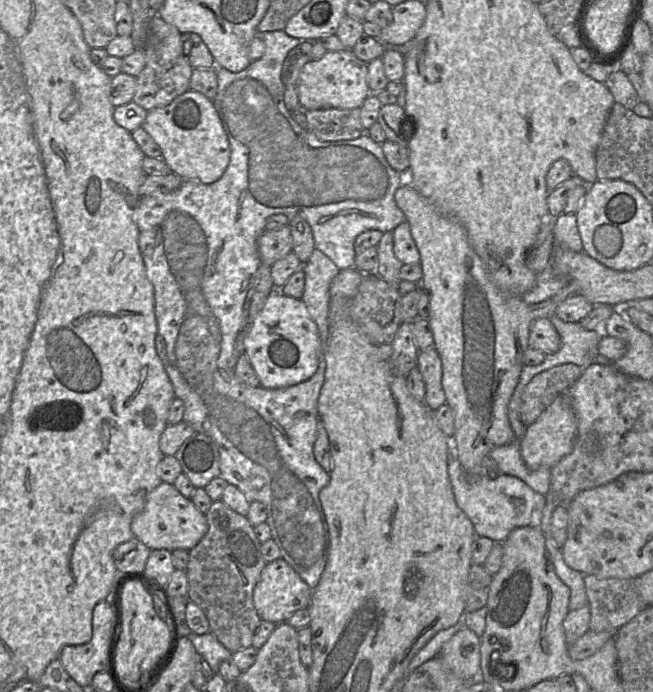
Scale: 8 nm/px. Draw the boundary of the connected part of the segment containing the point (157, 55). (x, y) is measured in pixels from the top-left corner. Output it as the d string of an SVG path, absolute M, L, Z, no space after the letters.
M153 13L150 19L143 51L146 63L141 73L136 77L136 91L132 102L146 111L151 111L154 108L167 106L176 97L190 90L190 79L194 68L184 54L182 34L175 26L165 22L156 13Z

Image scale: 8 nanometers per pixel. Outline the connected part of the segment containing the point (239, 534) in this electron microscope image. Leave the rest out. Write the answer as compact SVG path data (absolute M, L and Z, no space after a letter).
M221 500L214 501L205 516L207 533L189 551L187 597L206 615L209 632L234 653L252 646L254 632L262 620L254 606L253 591L266 562L254 526L246 516L236 513Z

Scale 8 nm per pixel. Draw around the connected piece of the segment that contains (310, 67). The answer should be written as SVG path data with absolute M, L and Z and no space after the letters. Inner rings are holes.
M352 49L327 51L319 60L310 60L299 74L297 89L304 110L360 108L371 91L367 82L368 64L354 54Z

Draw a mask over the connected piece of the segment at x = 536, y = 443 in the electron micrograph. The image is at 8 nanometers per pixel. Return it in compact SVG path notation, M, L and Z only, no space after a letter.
M567 393L560 394L538 419L526 428L520 443L520 454L525 465L532 471L539 468L552 468L572 452L577 431L577 420L569 397Z

